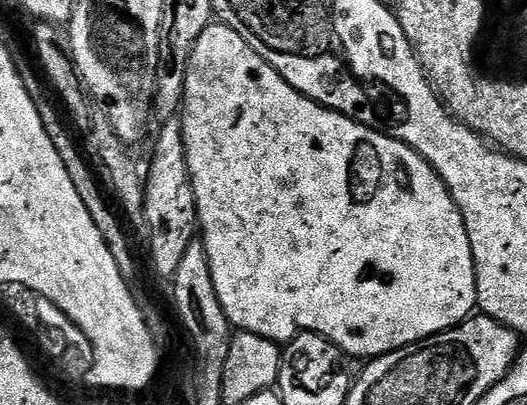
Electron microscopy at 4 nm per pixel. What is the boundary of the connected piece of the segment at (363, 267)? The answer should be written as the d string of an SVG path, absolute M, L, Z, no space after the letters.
M222 23L207 25L205 31L201 31L201 39L197 39L197 43L193 47L193 55L189 59L187 78L185 79L181 120L183 123L185 159L189 163L191 186L193 187L193 195L195 196L195 210L199 216L197 229L201 234L205 251L209 255L209 271L213 275L213 287L217 291L217 299L221 303L221 307L224 309L224 313L231 325L236 330L244 333L252 333L253 335L261 335L265 339L276 343L292 341L299 333L316 333L332 341L338 349L343 350L348 358L363 357L362 359L374 359L386 353L404 349L406 345L425 343L433 335L443 333L446 329L453 329L456 325L462 325L468 317L476 312L477 283L475 282L475 264L473 263L473 255L471 254L469 235L465 231L465 223L463 222L463 217L459 214L457 203L451 198L450 193L447 192L445 183L437 175L437 171L433 171L431 164L417 151L413 151L413 147L409 147L404 141L398 141L397 139L388 137L386 133L378 129L365 127L361 123L357 123L340 113L335 113L331 109L327 109L325 106L318 105L317 102L309 100L305 95L301 95L269 62L261 59L257 55L257 51L253 51L253 47L249 47L249 43L245 43L245 39L241 39L241 35L237 35L237 31L233 31L227 25Z

